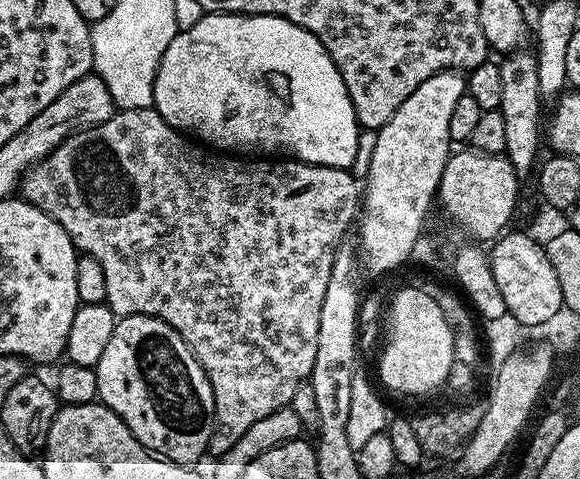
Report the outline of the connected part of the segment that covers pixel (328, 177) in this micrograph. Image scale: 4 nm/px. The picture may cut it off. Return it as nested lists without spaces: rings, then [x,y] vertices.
[[[155,107],[126,108],[116,111],[109,120],[102,122],[98,126],[83,128],[81,132],[74,132],[71,136],[66,137],[45,160],[38,161],[24,173],[24,179],[20,181],[18,192],[24,201],[38,206],[38,210],[42,210],[50,218],[54,218],[54,222],[58,222],[64,227],[66,234],[72,239],[72,245],[75,246],[77,253],[92,256],[100,263],[102,274],[106,274],[106,294],[108,295],[106,303],[116,317],[153,316],[162,322],[166,322],[188,343],[189,350],[192,351],[194,358],[202,366],[214,394],[216,425],[210,434],[210,442],[208,443],[207,455],[209,457],[215,458],[226,454],[226,450],[230,450],[230,446],[234,446],[234,442],[238,442],[238,438],[242,438],[242,434],[246,434],[246,430],[250,430],[250,426],[254,426],[254,422],[259,422],[261,418],[266,418],[266,414],[274,414],[274,410],[289,407],[298,386],[311,377],[314,370],[314,358],[318,354],[318,322],[322,322],[322,302],[326,302],[326,286],[330,286],[330,272],[334,270],[336,249],[340,247],[342,241],[347,237],[344,235],[347,234],[348,227],[351,224],[353,227],[358,216],[358,209],[362,204],[361,181],[353,177],[349,169],[327,168],[321,164],[306,164],[304,161],[295,158],[241,158],[236,154],[221,154],[219,151],[209,150],[207,147],[193,142],[185,133],[177,132],[175,128],[171,128],[162,118],[162,114],[156,112]]]

